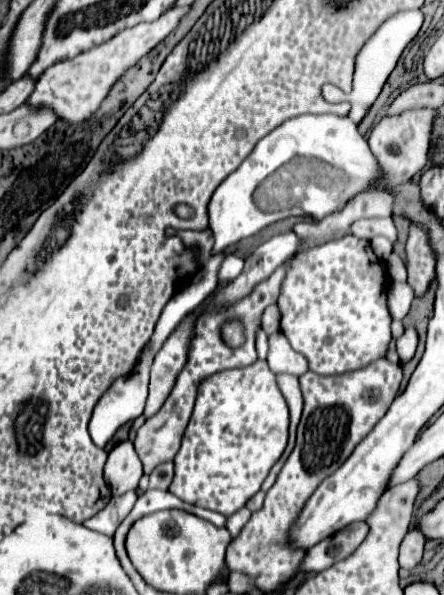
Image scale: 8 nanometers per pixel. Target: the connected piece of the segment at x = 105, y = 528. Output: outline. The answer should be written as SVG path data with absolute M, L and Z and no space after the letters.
M127 491L127 493L119 495L119 497L113 497L103 511L99 511L91 519L87 519L83 525L87 529L99 531L99 533L105 533L105 535L111 537L115 533L115 529L119 527L119 523L129 515L129 511L133 509L135 501L137 501L135 491Z

